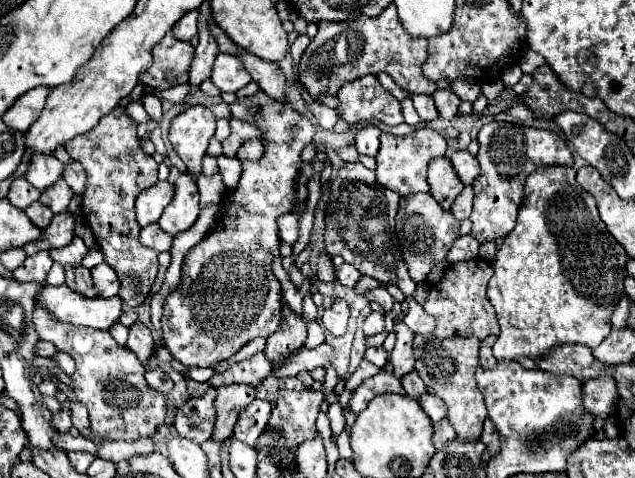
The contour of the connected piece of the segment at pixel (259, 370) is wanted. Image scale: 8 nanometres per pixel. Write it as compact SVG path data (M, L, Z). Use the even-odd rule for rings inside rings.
M262 352L254 354L250 360L244 360L230 367L226 373L214 374L208 382L212 386L226 386L228 383L244 383L256 388L266 376L270 376L272 366L268 364Z

